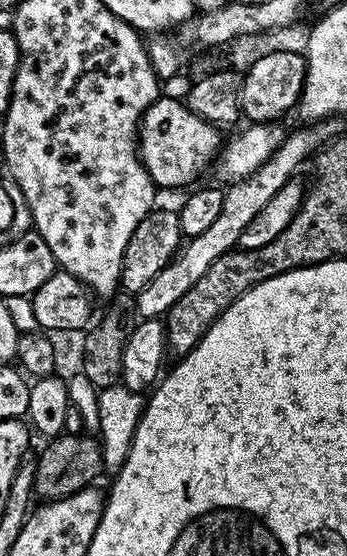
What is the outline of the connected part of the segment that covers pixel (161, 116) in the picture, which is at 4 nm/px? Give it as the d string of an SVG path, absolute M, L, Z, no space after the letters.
M166 94L148 106L138 130L138 155L141 167L162 188L178 188L204 166L211 165L216 156L215 125L201 120L181 99L173 100Z

